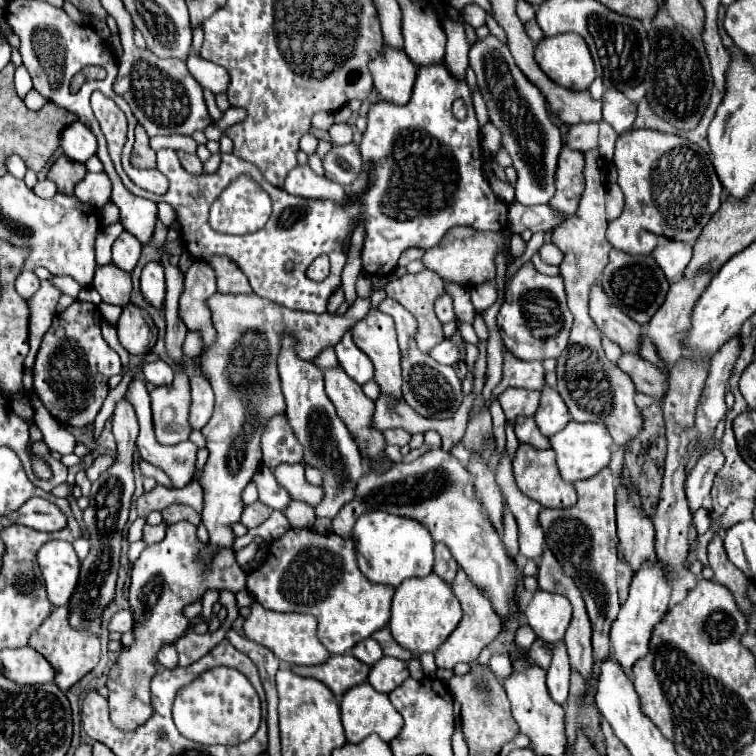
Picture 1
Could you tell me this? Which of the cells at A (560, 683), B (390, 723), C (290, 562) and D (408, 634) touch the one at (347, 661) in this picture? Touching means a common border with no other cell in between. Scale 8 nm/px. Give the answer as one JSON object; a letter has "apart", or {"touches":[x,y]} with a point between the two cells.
{"A":"apart","B":{"touches":[352,687]},"C":{"touches":[339,654]},"D":"apart"}

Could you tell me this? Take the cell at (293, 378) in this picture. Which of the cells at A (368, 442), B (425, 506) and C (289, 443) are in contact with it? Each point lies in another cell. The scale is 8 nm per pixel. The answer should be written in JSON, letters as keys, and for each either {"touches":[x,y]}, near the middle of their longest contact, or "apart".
{"A":{"touches":[339,415]},"B":{"touches":[353,493]},"C":{"touches":[296,436]}}

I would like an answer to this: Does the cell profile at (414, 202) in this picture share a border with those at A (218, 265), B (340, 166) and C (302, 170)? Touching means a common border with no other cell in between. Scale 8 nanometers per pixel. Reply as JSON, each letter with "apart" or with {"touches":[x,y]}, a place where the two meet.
{"A":{"touches":[236,263]},"B":{"touches":[360,158]},"C":{"touches":[313,198]}}

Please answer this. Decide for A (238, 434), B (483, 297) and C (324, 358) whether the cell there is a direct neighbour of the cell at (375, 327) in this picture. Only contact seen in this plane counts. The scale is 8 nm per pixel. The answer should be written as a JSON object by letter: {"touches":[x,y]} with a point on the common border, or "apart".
{"A":{"touches":[360,319]},"B":"apart","C":"apart"}

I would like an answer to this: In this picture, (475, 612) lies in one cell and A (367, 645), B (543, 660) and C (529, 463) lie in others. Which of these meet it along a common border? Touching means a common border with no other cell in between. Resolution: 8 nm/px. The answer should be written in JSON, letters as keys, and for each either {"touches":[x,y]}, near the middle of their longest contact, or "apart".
{"A":"apart","B":"apart","C":"apart"}

